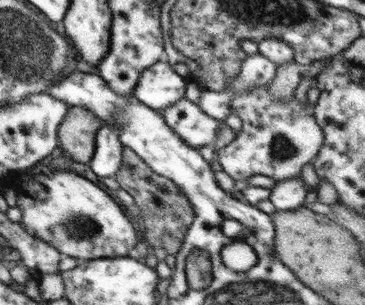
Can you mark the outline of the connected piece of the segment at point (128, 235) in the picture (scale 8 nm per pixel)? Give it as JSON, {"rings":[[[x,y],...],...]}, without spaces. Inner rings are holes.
{"rings":[[[58,170],[54,174],[31,174],[32,180],[17,187],[17,207],[22,211],[20,226],[36,238],[46,241],[58,249],[62,256],[73,256],[81,260],[109,259],[129,254],[131,248],[136,248],[138,242],[136,230],[125,216],[118,201],[112,199],[112,193],[86,178],[70,172]]]}

